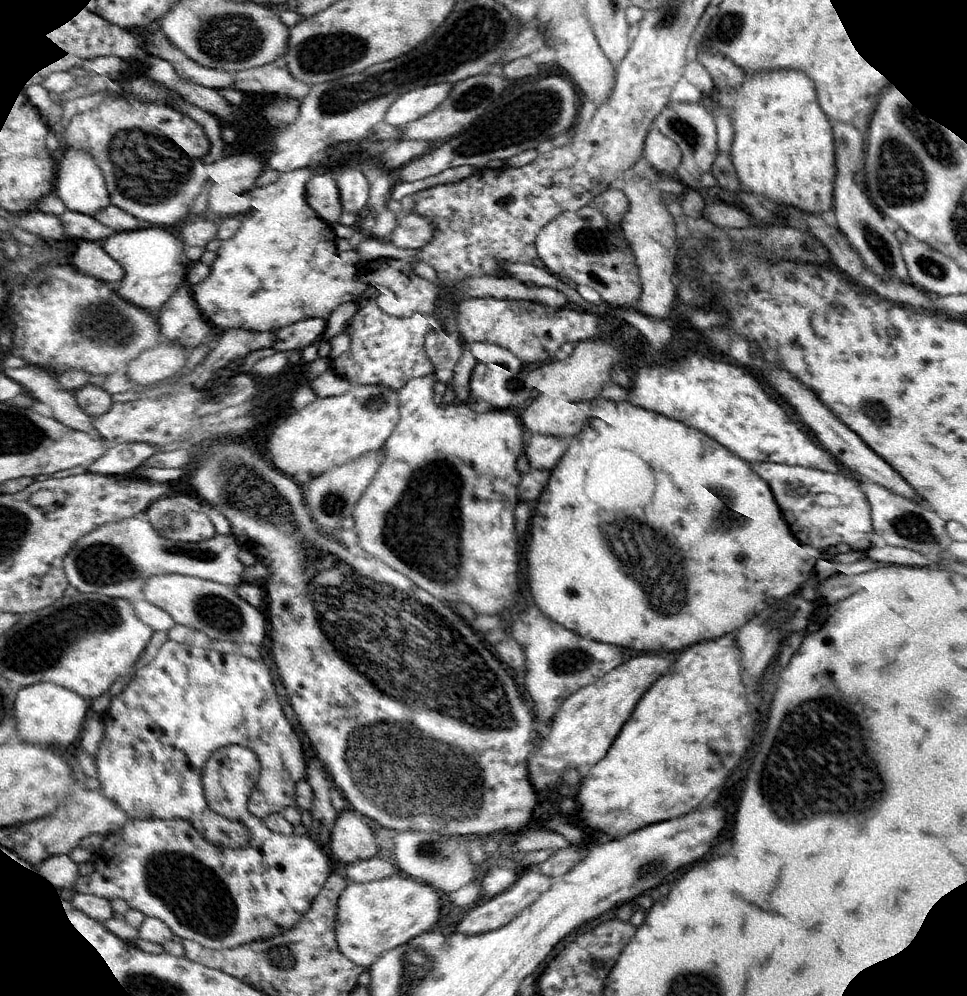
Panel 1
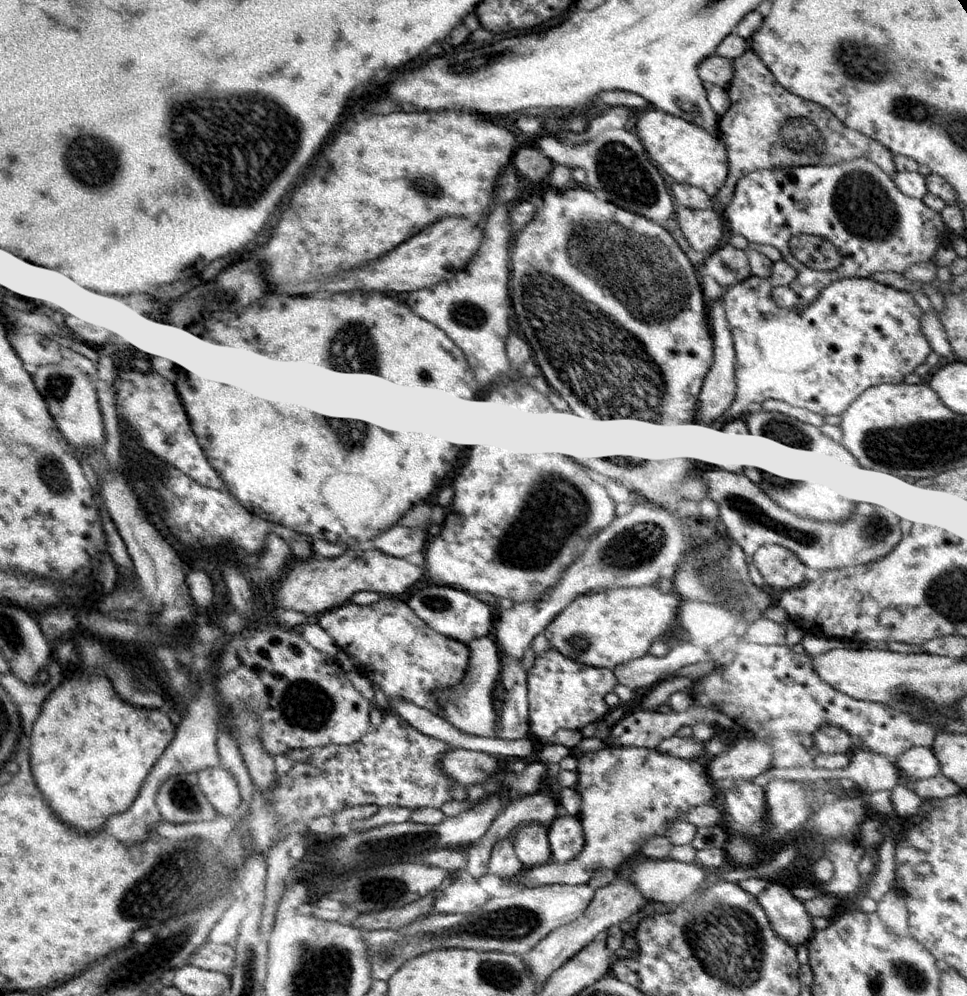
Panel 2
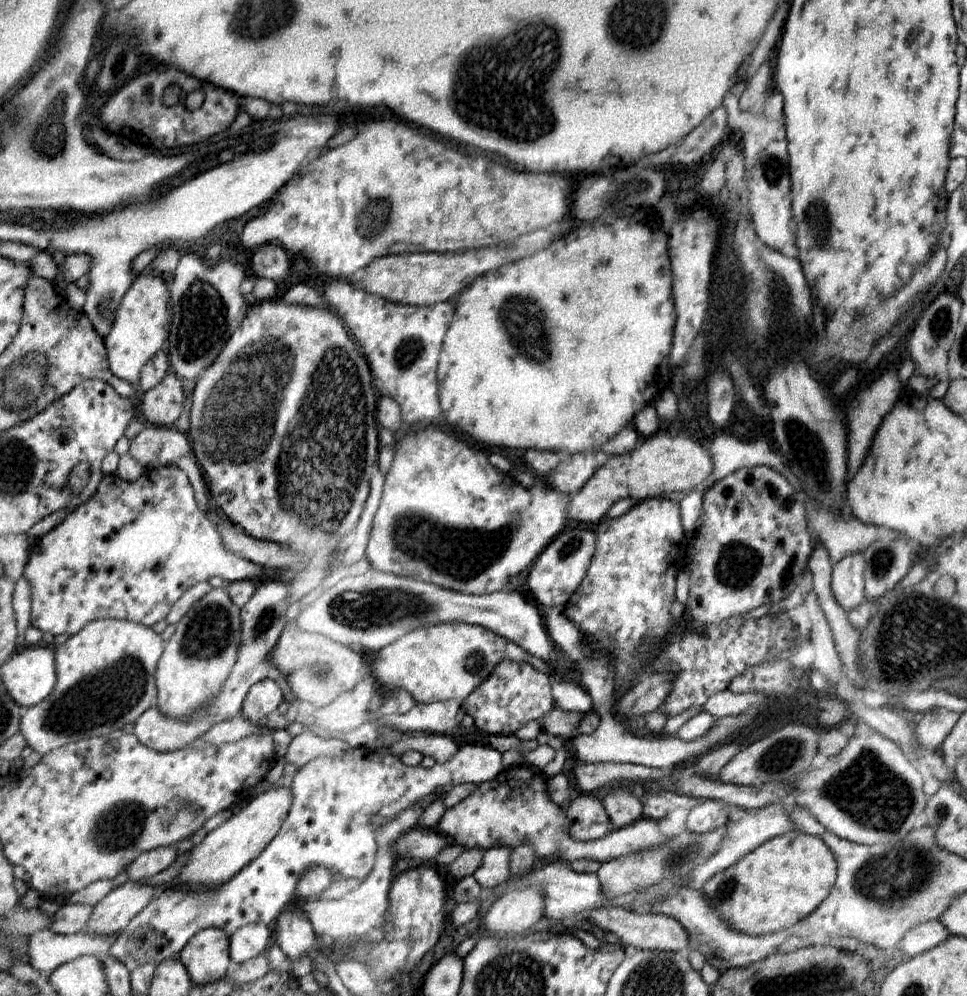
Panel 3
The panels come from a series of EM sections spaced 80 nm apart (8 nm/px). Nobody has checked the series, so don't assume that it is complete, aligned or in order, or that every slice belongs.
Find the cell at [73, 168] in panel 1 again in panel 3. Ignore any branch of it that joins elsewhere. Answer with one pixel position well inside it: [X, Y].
[440, 989]

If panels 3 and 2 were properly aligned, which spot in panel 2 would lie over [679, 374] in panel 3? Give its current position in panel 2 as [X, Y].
[248, 515]

